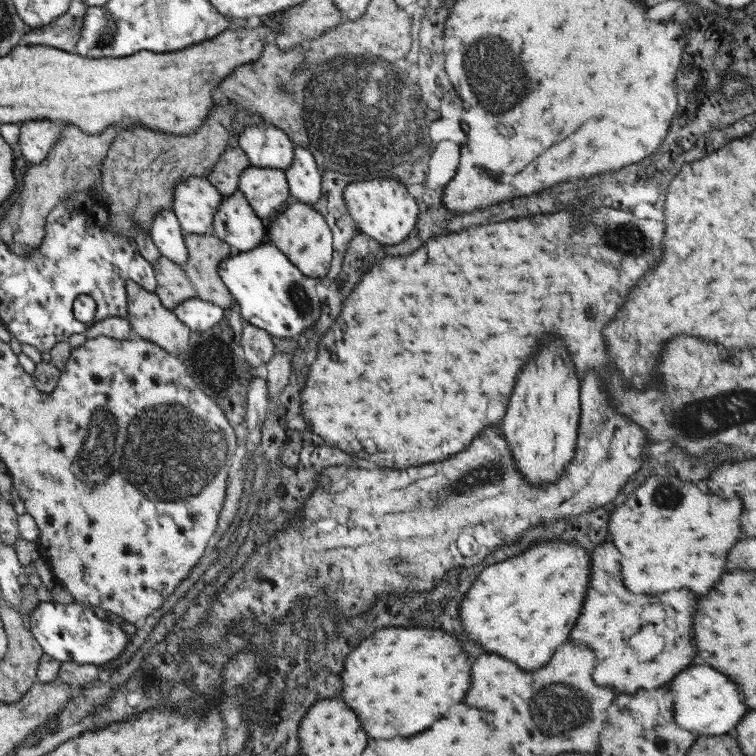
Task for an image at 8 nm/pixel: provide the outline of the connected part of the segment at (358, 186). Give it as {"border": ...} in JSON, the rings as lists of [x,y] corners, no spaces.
{"border":[[[362,180],[358,182],[350,182],[346,188],[344,188],[344,203],[346,208],[352,217],[359,232],[367,234],[370,238],[377,240],[382,244],[400,244],[402,240],[406,240],[416,222],[418,220],[418,202],[414,200],[408,192],[412,192],[412,188],[406,188],[404,184],[396,182],[396,180]]]}

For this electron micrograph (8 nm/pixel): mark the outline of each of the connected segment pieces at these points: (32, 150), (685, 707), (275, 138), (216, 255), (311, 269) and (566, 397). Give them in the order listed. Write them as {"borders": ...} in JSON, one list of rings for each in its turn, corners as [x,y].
{"borders":[[[[28,120],[20,123],[22,132],[22,154],[31,164],[40,164],[50,148],[62,136],[62,124],[52,120]]],[[[694,666],[678,674],[672,680],[670,691],[674,693],[672,704],[672,720],[682,729],[696,731],[699,735],[726,735],[731,734],[740,724],[740,720],[750,712],[744,704],[744,696],[738,684],[728,678],[726,674],[714,670],[712,666]]],[[[261,122],[246,126],[238,134],[238,146],[246,152],[251,166],[288,170],[294,162],[294,143],[280,128]]],[[[184,231],[182,235],[188,249],[188,262],[182,265],[182,269],[192,281],[196,296],[224,310],[235,305],[232,293],[218,273],[220,262],[232,256],[234,248],[214,234],[190,234]]],[[[293,199],[284,212],[267,221],[267,241],[276,245],[303,275],[322,279],[329,271],[333,256],[332,233],[324,215],[311,205]]],[[[544,340],[544,346],[524,366],[516,384],[502,426],[506,442],[512,448],[514,464],[524,480],[534,486],[556,482],[574,458],[580,424],[580,384],[564,346]]]]}

